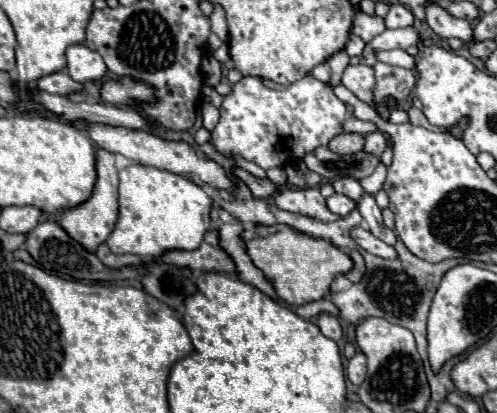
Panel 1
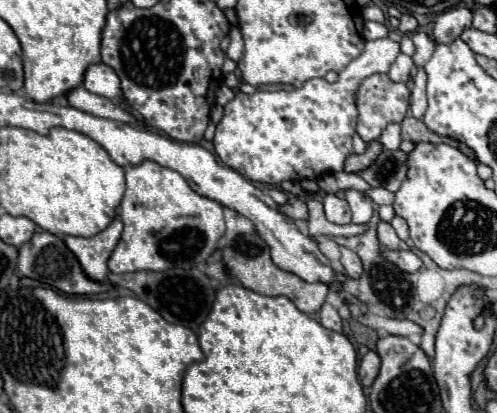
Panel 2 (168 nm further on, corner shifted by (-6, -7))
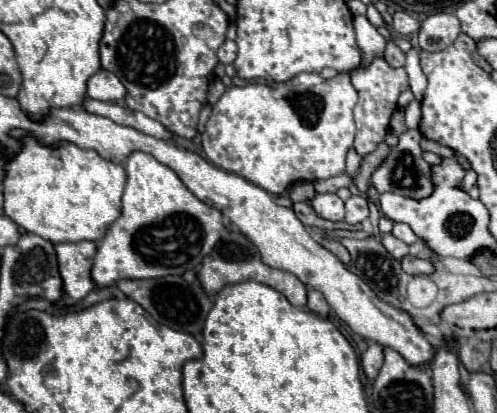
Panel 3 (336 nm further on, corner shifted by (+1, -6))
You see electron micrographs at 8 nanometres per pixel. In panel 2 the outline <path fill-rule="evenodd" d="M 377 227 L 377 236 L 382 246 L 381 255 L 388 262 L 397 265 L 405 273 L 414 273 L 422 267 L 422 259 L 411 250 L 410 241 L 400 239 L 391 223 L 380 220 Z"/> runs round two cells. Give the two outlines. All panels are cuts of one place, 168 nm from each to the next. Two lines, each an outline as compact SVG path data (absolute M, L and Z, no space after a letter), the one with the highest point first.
M380 220L377 227L377 236L382 248L407 250L411 247L410 241L403 241L398 235L396 235L391 223L386 223L385 221Z
M411 247L407 250L382 248L381 255L383 255L388 262L397 265L397 267L405 273L414 273L414 271L418 271L423 265L421 257L418 257L418 255L411 250Z

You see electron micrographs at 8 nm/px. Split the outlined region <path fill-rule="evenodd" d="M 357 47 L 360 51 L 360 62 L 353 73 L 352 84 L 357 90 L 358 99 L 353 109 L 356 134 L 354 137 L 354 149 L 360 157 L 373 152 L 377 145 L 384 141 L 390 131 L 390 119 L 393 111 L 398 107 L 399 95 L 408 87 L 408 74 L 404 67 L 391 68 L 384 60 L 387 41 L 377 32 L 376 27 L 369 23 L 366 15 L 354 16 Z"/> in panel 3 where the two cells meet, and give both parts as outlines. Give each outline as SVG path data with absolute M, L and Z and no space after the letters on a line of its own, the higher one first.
M366 15L354 16L357 47L360 51L358 69L367 68L377 58L384 58L387 41L384 36L377 32L376 27L369 23Z
M377 58L367 68L356 69L353 73L352 84L358 94L353 109L356 124L354 149L360 157L364 157L373 152L390 131L390 119L393 111L398 107L399 95L409 87L408 74L404 67L394 69L384 58Z

